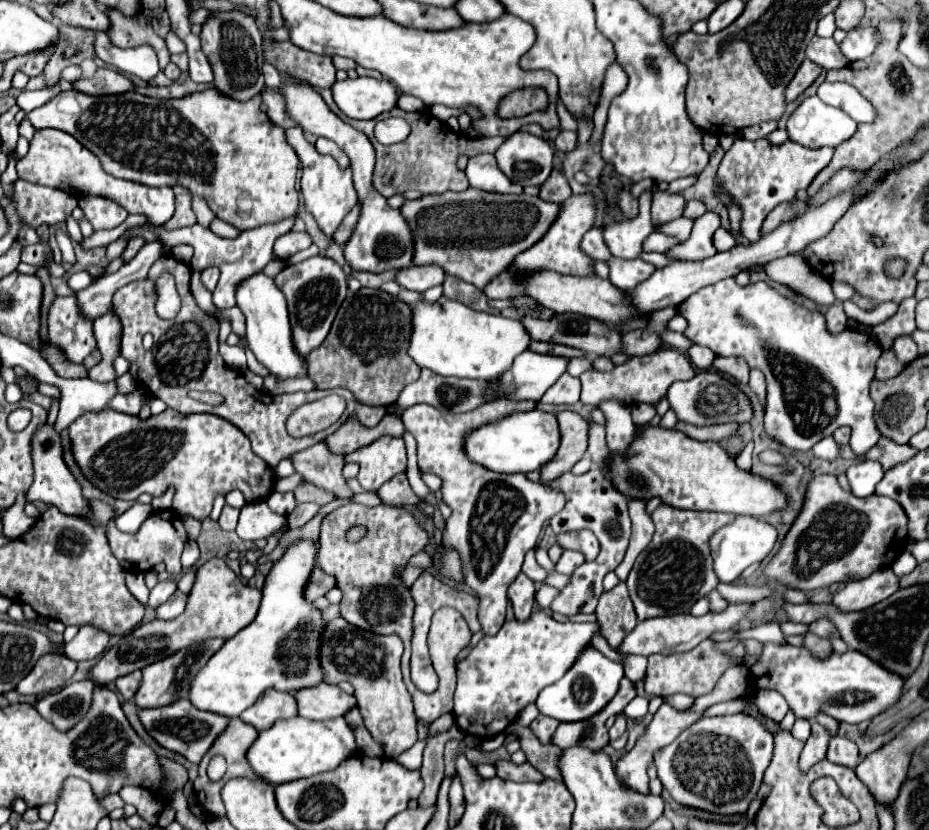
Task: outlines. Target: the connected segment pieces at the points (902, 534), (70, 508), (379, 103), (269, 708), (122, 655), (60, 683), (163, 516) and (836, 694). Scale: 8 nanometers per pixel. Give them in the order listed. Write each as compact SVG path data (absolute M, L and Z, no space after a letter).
M820 475L810 481L808 491L806 491L804 509L798 515L798 519L794 521L792 529L788 531L780 551L766 563L764 577L766 577L766 581L776 581L784 587L800 589L800 591L814 591L814 589L830 587L830 585L842 581L846 575L864 579L870 573L874 573L874 569L888 567L906 549L906 543L908 543L906 523L908 523L908 519L904 515L904 509L894 499L880 497L880 495L858 499L852 493L842 491L842 487L834 475Z
M44 423L40 425L40 429L36 429L32 437L32 461L34 461L34 483L26 495L28 501L42 501L46 505L54 505L68 515L88 515L88 507L86 507L88 503L82 497L82 487L64 461L62 437L54 429L54 425Z
M356 77L332 85L334 101L352 119L374 119L398 107L400 91L386 77Z
M268 689L252 707L248 707L240 719L244 723L254 725L258 731L270 729L278 719L292 719L298 715L298 705L292 693L280 693L276 689Z
M210 559L196 573L194 587L188 595L186 611L172 621L154 619L150 623L144 623L130 635L122 637L94 665L90 679L96 681L98 685L112 683L118 677L144 669L152 665L154 661L160 661L164 657L170 657L172 653L178 653L180 649L188 649L188 645L198 645L200 641L208 641L216 637L230 639L240 629L244 629L244 625L250 625L254 621L258 607L260 607L260 591L248 585L242 585L236 573L230 571L226 563L222 563L222 559Z
M48 653L34 665L30 675L26 675L20 681L16 691L20 695L48 695L48 693L54 693L54 691L62 689L72 679L72 675L76 673L76 667L78 667L78 663L68 659L66 655Z
M154 511L144 525L140 527L138 533L130 535L130 533L122 533L118 531L114 525L108 527L108 539L110 539L110 547L114 549L116 559L122 561L122 565L126 567L126 571L134 571L134 573L144 573L154 569L154 565L158 565L160 561L164 561L166 571L174 577L180 577L182 565L180 565L180 555L184 551L184 543L186 543L186 531L184 525L180 521L180 517L174 511Z
M766 643L760 661L752 667L752 685L780 691L796 717L814 719L818 711L824 711L836 721L862 723L896 705L906 679L876 665L876 661L870 661L860 651L832 651L824 661L816 661L804 647Z

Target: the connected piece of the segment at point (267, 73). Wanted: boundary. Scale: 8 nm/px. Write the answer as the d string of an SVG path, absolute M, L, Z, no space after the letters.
M269 63L262 66L262 73L265 79L265 85L269 88L278 88L282 83L282 75L277 69Z

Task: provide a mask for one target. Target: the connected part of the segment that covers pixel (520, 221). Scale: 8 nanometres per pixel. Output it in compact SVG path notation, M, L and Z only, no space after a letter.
M468 187L466 191L448 191L448 193L430 193L422 195L420 199L408 199L400 207L402 217L406 217L406 223L412 231L414 241L414 259L412 265L440 265L446 275L460 277L462 281L478 287L484 291L484 287L496 279L502 271L508 269L508 265L514 261L516 255L530 249L542 235L548 231L552 221L556 219L560 205L546 203L540 197L530 195L500 195L500 193L484 193L480 189Z

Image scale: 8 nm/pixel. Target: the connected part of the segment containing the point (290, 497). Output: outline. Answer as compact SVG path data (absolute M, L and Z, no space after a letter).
M274 491L268 499L266 499L266 503L268 503L268 507L274 511L274 513L280 513L280 515L290 515L292 511L294 511L294 507L296 507L296 499L294 499L294 493L278 493L278 491Z

